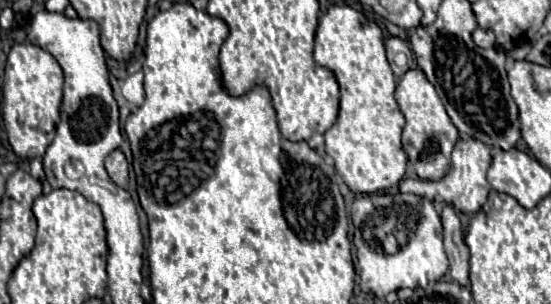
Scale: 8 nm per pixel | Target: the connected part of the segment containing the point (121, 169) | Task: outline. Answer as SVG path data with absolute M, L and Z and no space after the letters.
M114 150L106 158L106 170L108 170L108 176L112 178L112 182L116 186L126 188L126 184L128 184L128 162L126 162L122 150Z

